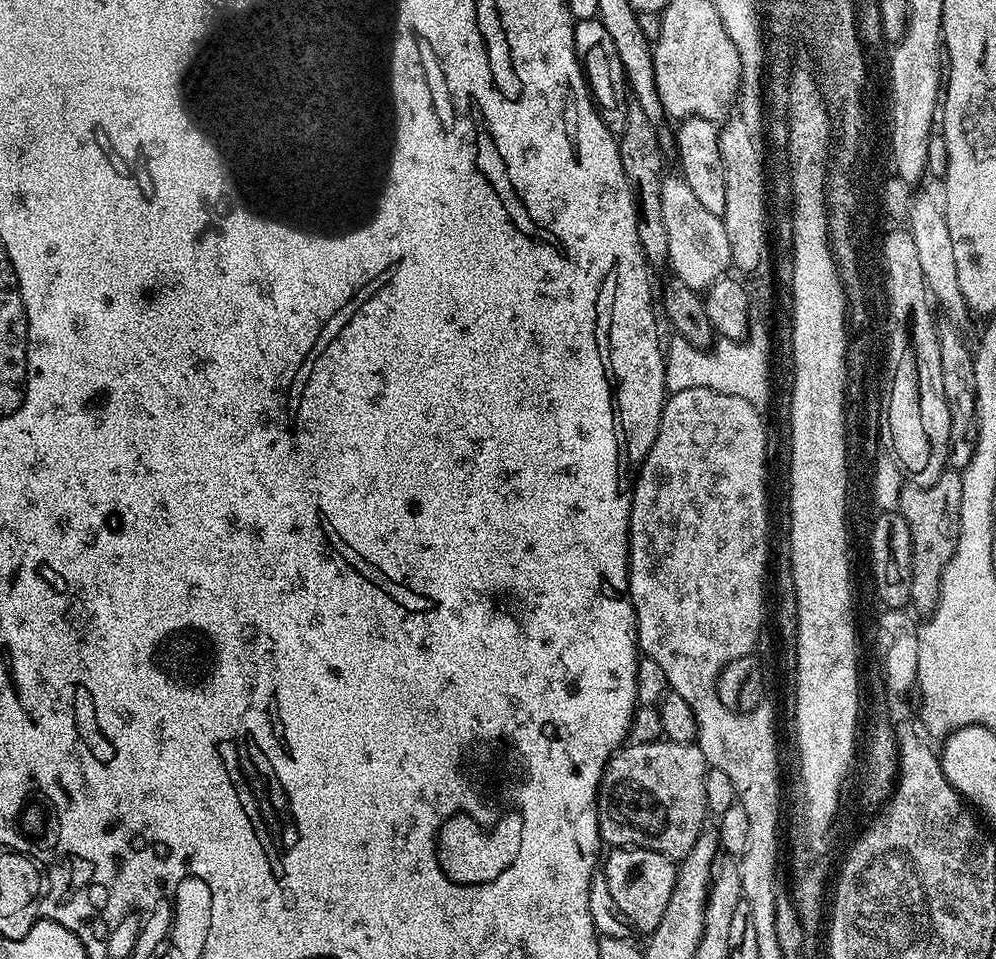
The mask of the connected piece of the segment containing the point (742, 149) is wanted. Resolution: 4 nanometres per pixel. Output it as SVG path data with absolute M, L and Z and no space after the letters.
M737 118L729 119L723 127L719 129L720 153L726 174L726 202L722 219L726 226L726 238L730 238L732 268L735 271L752 272L763 262L764 255L768 252L768 240L770 244L770 216L766 211L766 178L764 180L766 160L756 159L756 149L752 148L748 133Z

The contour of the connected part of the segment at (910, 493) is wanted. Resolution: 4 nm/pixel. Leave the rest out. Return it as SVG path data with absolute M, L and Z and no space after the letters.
M946 470L938 478L938 482L931 484L929 488L918 488L915 486L905 487L900 494L900 507L898 509L901 516L906 518L910 526L910 542L912 543L912 573L910 574L910 604L917 613L921 612L921 617L931 617L940 601L940 587L942 586L942 574L954 558L954 550L958 546L960 537L960 527L958 526L958 513L962 511L962 478L960 472L956 470Z

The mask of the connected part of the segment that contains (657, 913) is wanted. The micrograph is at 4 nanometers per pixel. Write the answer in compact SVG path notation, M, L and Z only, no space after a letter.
M617 848L609 851L602 875L610 886L610 898L614 898L616 908L624 915L629 925L643 934L650 934L662 922L670 894L676 885L677 865L668 857L645 848Z

